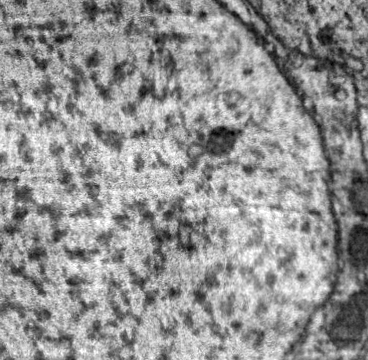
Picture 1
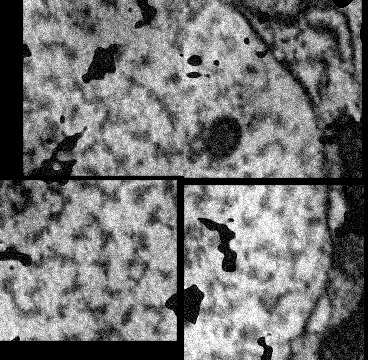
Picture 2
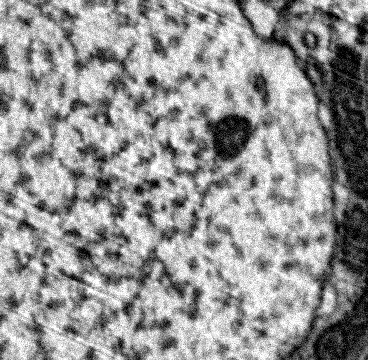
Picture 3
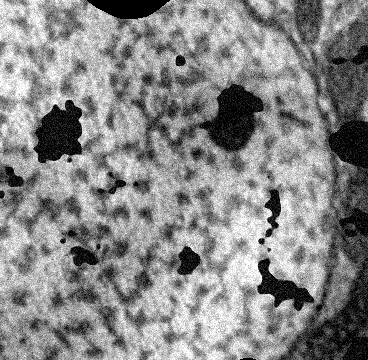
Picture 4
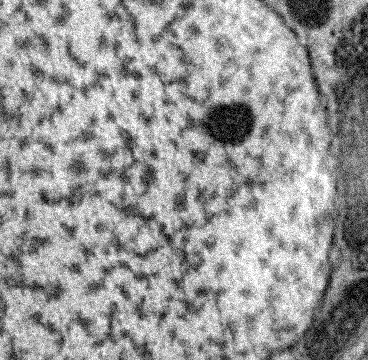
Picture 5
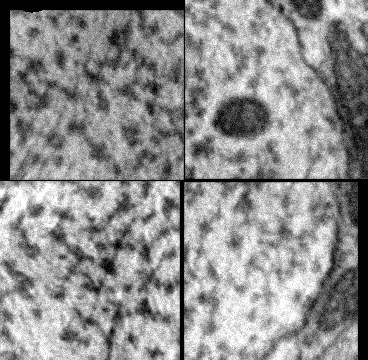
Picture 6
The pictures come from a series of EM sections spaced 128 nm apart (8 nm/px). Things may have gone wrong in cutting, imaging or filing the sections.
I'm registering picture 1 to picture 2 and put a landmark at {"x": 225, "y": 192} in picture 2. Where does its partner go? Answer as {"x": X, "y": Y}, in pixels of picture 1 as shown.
{"x": 223, "y": 179}

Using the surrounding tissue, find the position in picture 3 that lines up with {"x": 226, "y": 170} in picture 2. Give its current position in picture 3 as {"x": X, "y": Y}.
{"x": 232, "y": 172}

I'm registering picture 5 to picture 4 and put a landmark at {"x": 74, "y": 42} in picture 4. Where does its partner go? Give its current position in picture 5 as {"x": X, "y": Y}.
{"x": 67, "y": 35}

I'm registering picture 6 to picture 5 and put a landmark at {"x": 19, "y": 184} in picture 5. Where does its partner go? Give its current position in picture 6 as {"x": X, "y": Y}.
{"x": 6, "y": 196}

